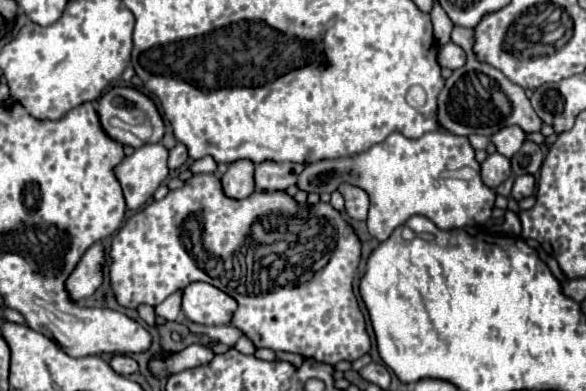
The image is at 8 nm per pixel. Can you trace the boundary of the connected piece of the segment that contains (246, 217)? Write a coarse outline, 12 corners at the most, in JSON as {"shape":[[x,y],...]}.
{"shape":[[193,174],[111,246],[125,308],[191,282],[257,348],[371,350],[331,204]]}

